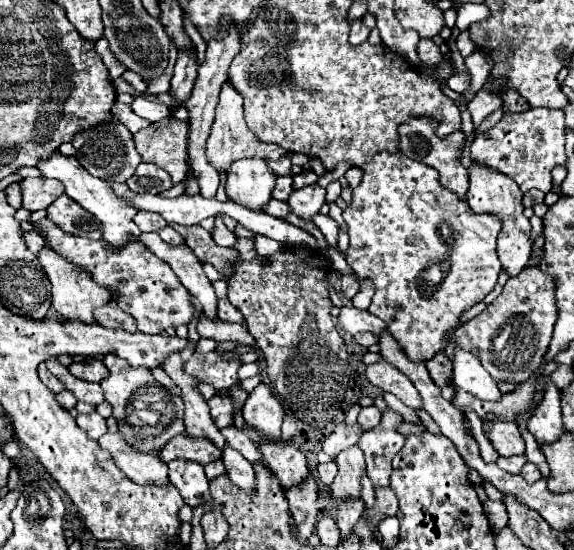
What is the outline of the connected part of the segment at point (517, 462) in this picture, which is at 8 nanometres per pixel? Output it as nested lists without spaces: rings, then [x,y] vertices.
[[[517,455],[517,457],[499,457],[497,459],[497,465],[507,471],[507,473],[521,473],[523,465],[527,463],[527,457],[525,455]]]

